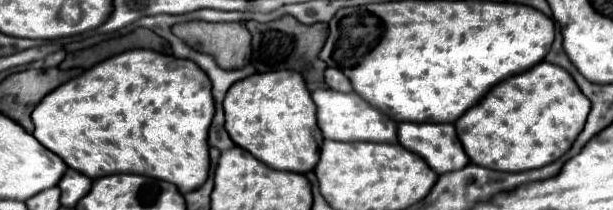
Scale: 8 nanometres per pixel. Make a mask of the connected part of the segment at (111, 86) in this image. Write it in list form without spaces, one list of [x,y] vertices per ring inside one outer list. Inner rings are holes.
[[[127,50],[115,54],[83,74],[49,92],[33,110],[33,136],[53,154],[57,154],[69,168],[89,176],[91,180],[107,174],[141,174],[171,182],[181,194],[195,190],[207,180],[209,146],[207,130],[215,114],[211,82],[203,70],[191,60],[159,54],[153,50]]]

